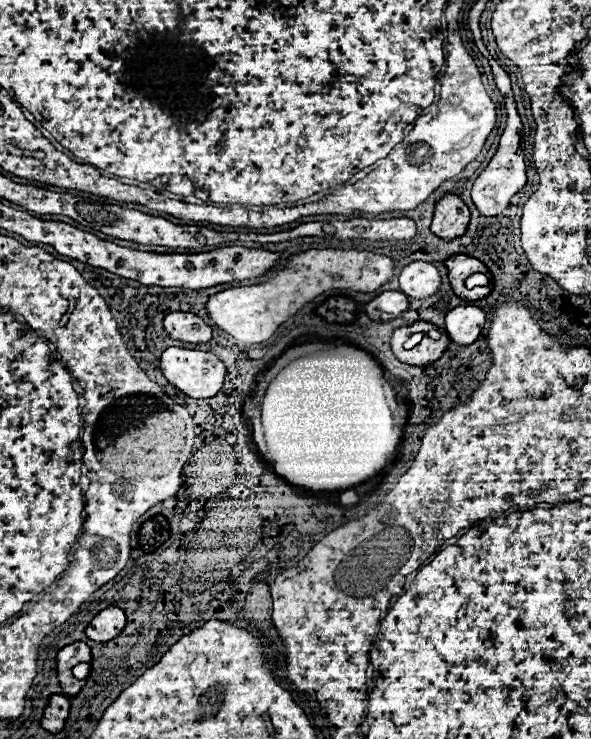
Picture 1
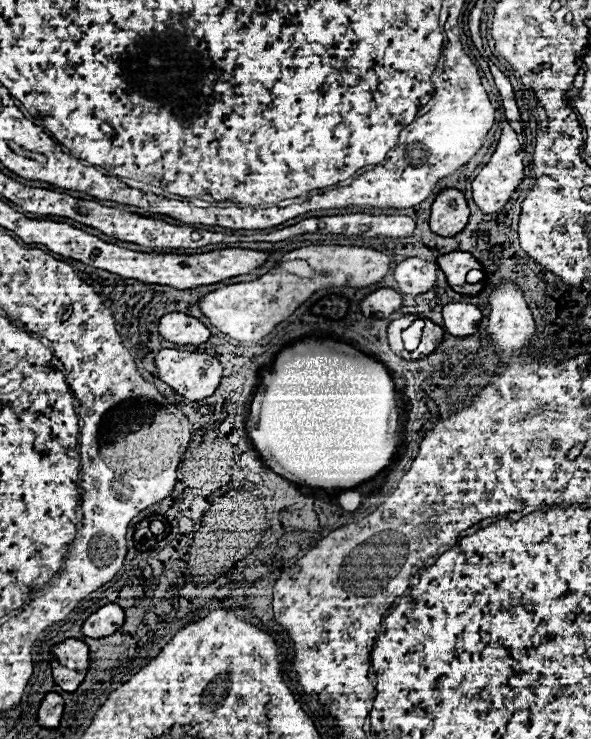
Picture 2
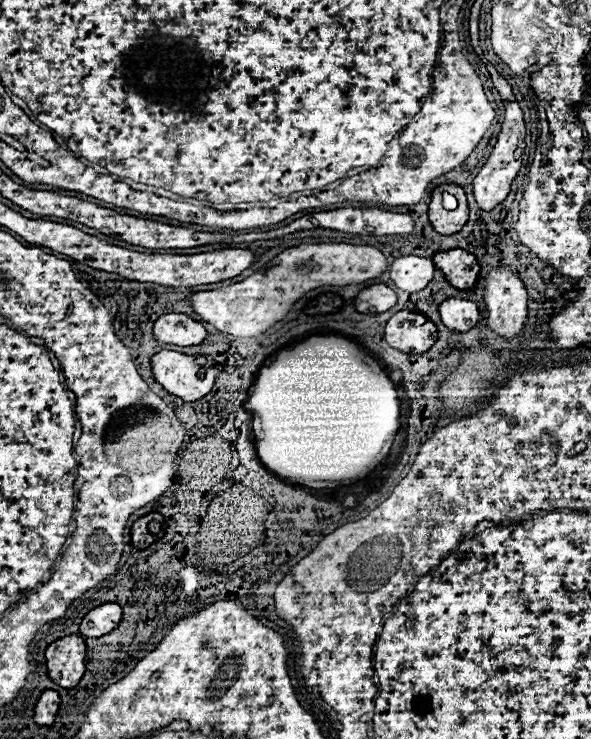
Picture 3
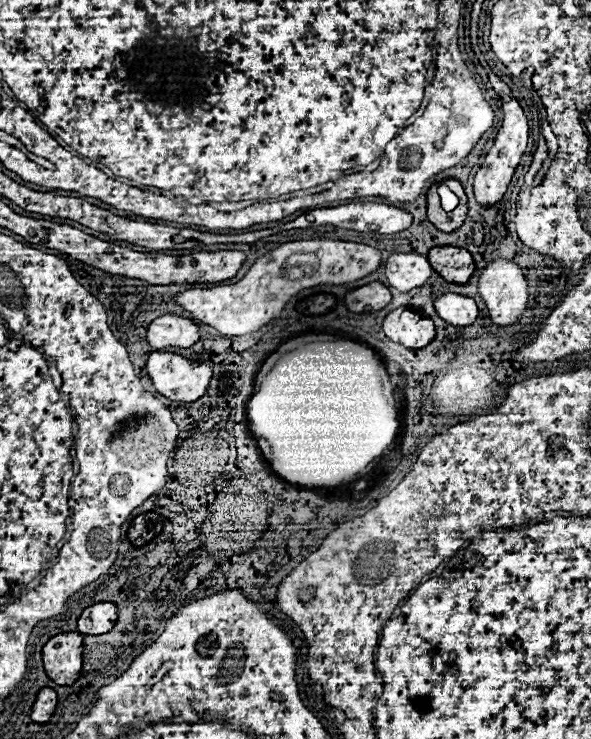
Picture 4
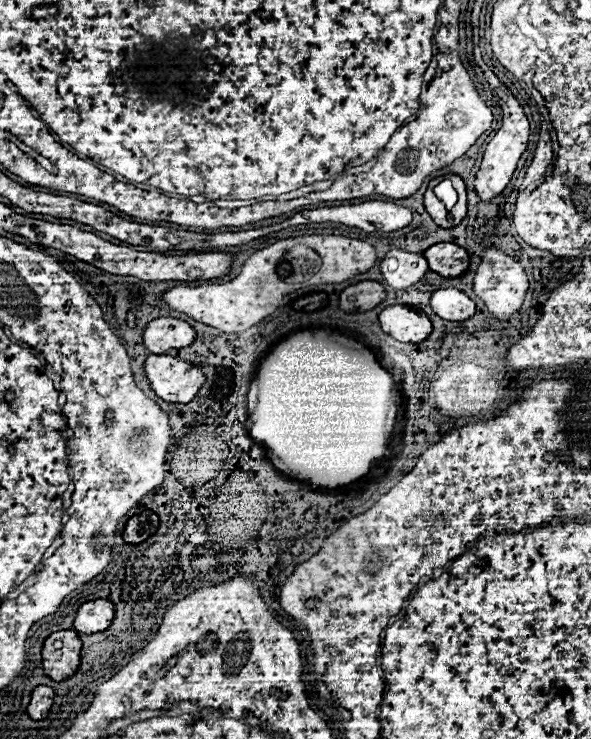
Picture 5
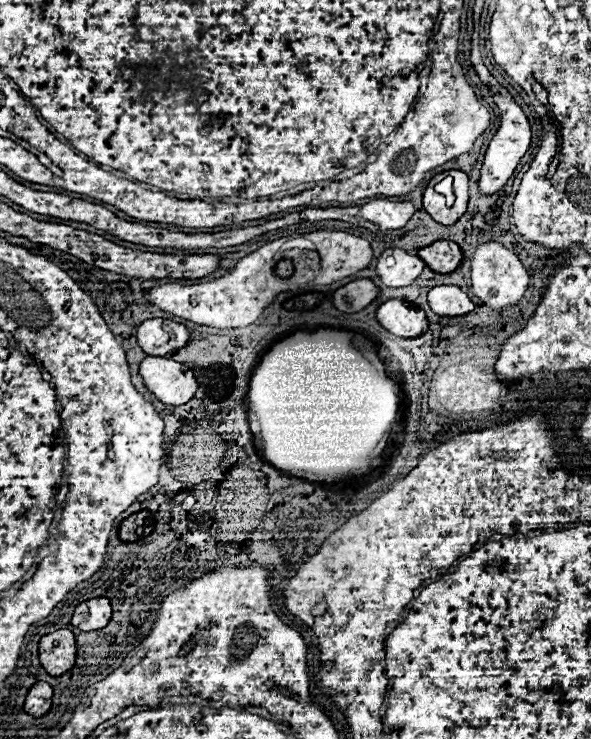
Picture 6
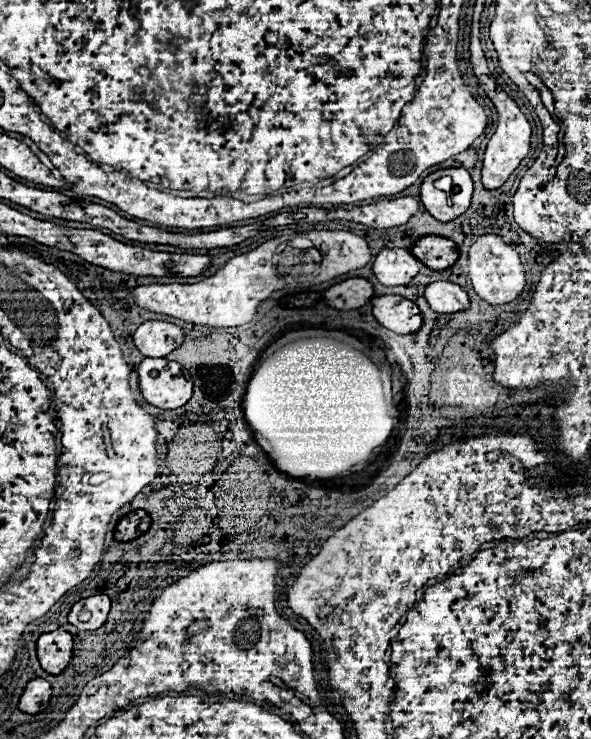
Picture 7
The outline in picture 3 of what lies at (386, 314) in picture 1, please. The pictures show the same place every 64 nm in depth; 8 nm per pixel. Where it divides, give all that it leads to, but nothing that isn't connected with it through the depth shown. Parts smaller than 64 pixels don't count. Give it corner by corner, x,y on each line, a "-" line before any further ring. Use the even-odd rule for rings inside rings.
374,284
370,288
364,288
356,296
354,306
360,314
384,314
392,306
396,306
396,302
398,302
398,296
392,288
388,288
386,284

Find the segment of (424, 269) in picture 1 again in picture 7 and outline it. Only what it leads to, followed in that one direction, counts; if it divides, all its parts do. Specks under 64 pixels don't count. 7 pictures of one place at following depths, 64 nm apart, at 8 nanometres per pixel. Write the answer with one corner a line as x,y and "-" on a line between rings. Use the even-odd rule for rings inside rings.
384,248
372,266
376,278
384,286
404,286
418,274
420,268
422,262
404,248

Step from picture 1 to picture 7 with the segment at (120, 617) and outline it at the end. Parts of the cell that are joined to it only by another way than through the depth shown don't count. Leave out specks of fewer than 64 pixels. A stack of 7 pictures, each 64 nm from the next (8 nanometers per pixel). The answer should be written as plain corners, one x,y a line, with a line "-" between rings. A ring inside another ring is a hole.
96,594
74,604
68,614
68,622
80,630
98,630
110,612
110,598
106,594

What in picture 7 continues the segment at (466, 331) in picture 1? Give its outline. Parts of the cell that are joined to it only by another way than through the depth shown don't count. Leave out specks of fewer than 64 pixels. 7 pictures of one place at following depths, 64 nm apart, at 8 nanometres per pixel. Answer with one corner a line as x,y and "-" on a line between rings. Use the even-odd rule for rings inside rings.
432,282
426,288
424,296
430,308
438,314
454,314
470,306
468,294
458,284
452,284
452,282

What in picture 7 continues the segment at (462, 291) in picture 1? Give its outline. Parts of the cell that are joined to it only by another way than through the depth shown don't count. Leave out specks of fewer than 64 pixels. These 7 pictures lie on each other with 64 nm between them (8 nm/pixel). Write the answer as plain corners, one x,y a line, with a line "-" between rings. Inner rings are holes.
426,236
412,246
412,254
432,270
446,270
458,260
458,246
442,236

